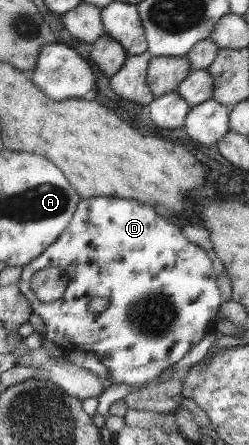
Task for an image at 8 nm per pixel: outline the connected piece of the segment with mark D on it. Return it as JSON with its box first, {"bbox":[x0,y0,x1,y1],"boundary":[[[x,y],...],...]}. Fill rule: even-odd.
{"bbox":[17,196,221,388],"boundary":[[[100,196],[98,198],[86,198],[80,200],[74,210],[74,215],[70,218],[70,223],[66,229],[44,252],[41,256],[34,258],[28,265],[22,267],[21,276],[17,282],[20,294],[29,302],[31,312],[38,314],[42,324],[44,325],[44,339],[51,342],[52,345],[60,347],[64,351],[83,350],[85,353],[94,355],[107,369],[108,378],[114,384],[131,384],[135,388],[141,387],[144,382],[151,382],[160,375],[160,373],[168,366],[172,366],[183,357],[186,352],[198,344],[206,334],[213,332],[214,318],[221,303],[221,292],[217,286],[217,278],[212,272],[212,262],[206,256],[206,252],[198,246],[191,244],[182,234],[180,228],[172,226],[170,222],[166,222],[164,218],[160,218],[150,206],[140,203],[134,199],[126,198],[108,198]],[[43,268],[57,268],[64,270],[64,274],[68,277],[67,286],[64,294],[55,301],[49,303],[41,303],[36,299],[28,287],[30,277]],[[94,298],[106,298],[107,307],[102,312],[88,312],[88,303]]]}

